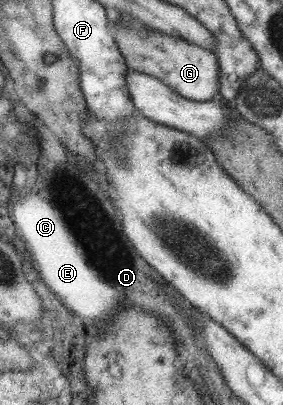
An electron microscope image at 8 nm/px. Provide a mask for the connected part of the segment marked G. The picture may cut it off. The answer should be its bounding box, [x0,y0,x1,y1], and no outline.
[108,16,219,101]

